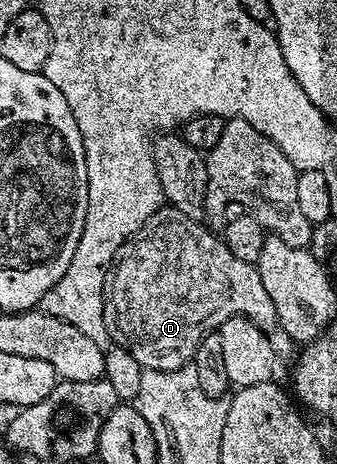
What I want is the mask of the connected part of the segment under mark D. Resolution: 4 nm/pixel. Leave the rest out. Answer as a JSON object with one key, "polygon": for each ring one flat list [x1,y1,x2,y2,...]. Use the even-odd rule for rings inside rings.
{"polygon":[[164,205,146,219,132,238,126,239,125,245,120,247,103,274,104,327,111,342,117,347,128,349,143,370,178,370,193,360,204,336,221,330,224,321,238,315,250,319,265,333,277,360,293,360,298,345,280,325,272,297,265,290,257,266,233,256,221,236,216,237,200,224,198,219,188,217,175,207]]}

